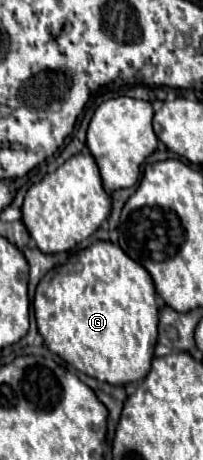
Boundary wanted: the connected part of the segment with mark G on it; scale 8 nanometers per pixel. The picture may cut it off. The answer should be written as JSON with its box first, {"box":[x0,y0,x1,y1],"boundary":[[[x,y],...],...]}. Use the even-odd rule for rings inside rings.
{"box":[34,241,159,385],"boundary":[[[98,241],[82,250],[74,259],[46,273],[46,277],[42,277],[36,287],[34,315],[38,333],[42,335],[46,347],[76,371],[82,371],[110,385],[140,381],[150,371],[159,321],[154,281],[142,265],[132,261],[118,245],[110,241]]]}

